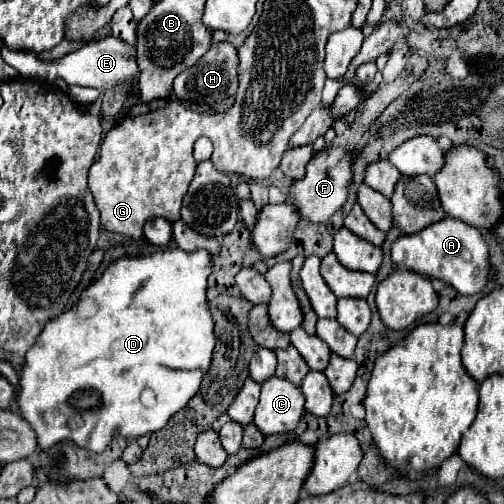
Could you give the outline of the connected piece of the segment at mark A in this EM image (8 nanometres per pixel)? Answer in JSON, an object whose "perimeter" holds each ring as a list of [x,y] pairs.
{"perimeter":[[[445,216],[443,220],[429,224],[427,228],[413,232],[413,234],[401,234],[391,244],[391,260],[395,266],[403,266],[411,272],[417,272],[427,278],[439,278],[447,282],[453,290],[459,294],[477,294],[485,288],[487,282],[487,244],[481,236],[481,232],[465,222],[459,222],[455,218]]]}

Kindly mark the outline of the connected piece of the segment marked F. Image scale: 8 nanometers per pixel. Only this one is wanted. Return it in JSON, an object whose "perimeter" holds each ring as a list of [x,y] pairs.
{"perimeter":[[[325,148],[323,152],[317,152],[311,158],[311,162],[307,164],[305,178],[293,182],[289,188],[291,204],[295,204],[295,210],[299,212],[299,218],[303,222],[323,224],[341,208],[347,198],[347,186],[351,182],[351,164],[353,154],[345,152],[343,148]]]}

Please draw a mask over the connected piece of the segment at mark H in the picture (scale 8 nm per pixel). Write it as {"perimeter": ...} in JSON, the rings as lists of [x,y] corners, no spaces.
{"perimeter":[[[229,42],[213,44],[211,50],[193,68],[187,68],[175,78],[173,92],[177,100],[183,100],[187,104],[215,106],[225,98],[233,98],[237,94],[237,66],[239,66],[237,50]]]}

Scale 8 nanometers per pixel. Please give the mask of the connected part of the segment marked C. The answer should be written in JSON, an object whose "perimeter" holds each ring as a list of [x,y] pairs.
{"perimeter":[[[271,376],[261,384],[261,398],[253,416],[253,424],[263,436],[281,434],[293,430],[303,416],[303,392],[277,376]]]}

